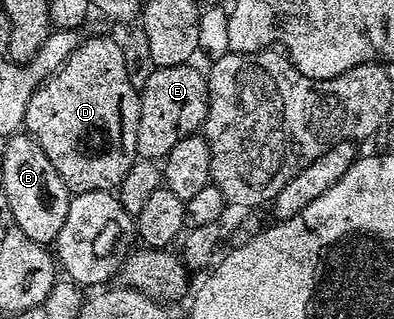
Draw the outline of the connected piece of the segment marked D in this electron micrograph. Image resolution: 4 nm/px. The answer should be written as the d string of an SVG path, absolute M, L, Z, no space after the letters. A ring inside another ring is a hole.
M91 37L88 41L86 38L80 40L77 51L73 51L73 55L69 55L69 59L65 59L62 67L48 81L43 82L37 91L33 91L33 95L29 99L29 107L25 107L22 128L30 133L32 139L41 147L41 151L45 151L49 163L53 163L53 167L57 167L57 175L61 175L61 179L72 194L85 191L105 191L106 189L115 191L118 190L121 179L125 179L125 171L129 171L129 167L137 160L135 148L137 147L137 123L139 122L139 95L140 90L135 89L133 83L129 83L129 75L125 75L125 59L121 55L119 41L111 37Z

